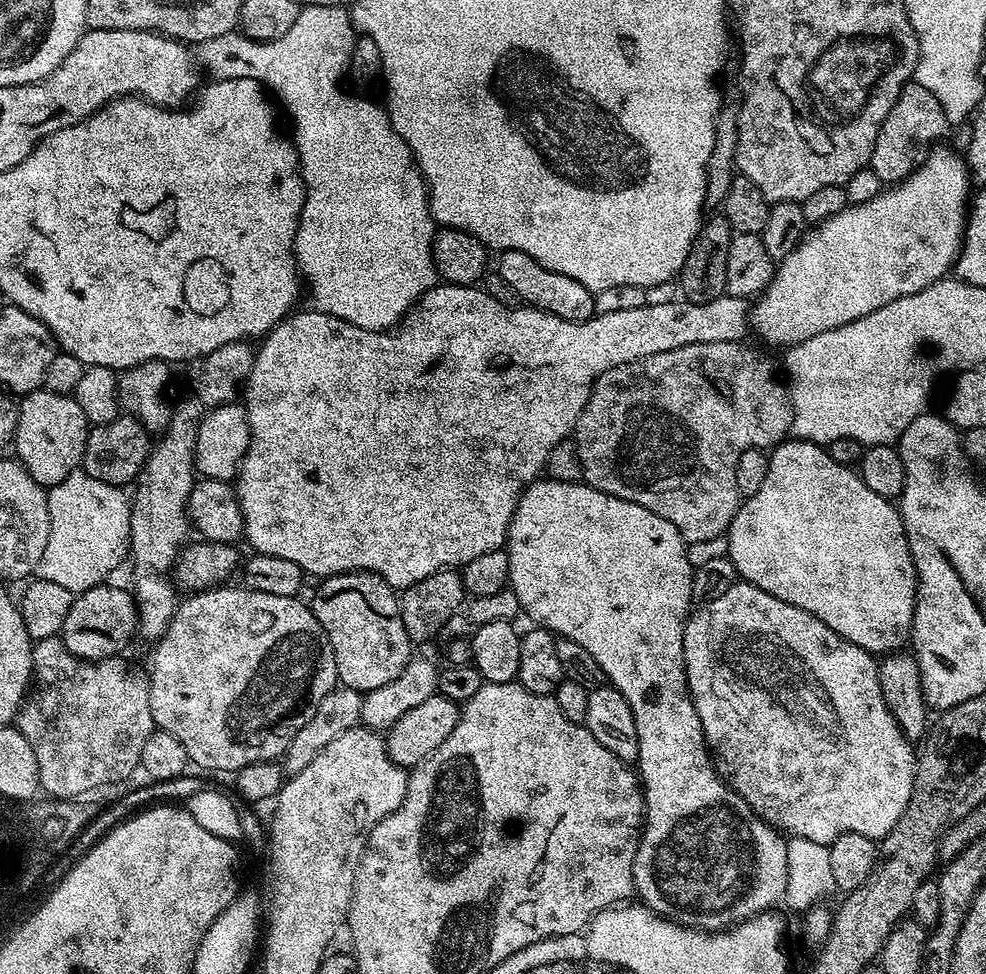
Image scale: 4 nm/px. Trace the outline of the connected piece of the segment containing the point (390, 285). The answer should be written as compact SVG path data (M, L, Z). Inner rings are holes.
M309 3L307 6L301 7L300 13L298 14L298 22L294 22L294 26L290 26L290 30L286 30L286 34L282 38L277 40L252 40L249 36L241 34L239 31L233 30L222 34L218 38L210 38L206 42L202 42L194 52L195 59L198 61L199 67L203 69L205 73L209 72L209 77L215 78L217 80L237 80L238 78L254 78L258 83L263 84L265 89L275 99L278 101L280 99L279 107L282 109L284 107L284 112L288 115L288 120L292 123L292 132L290 131L290 139L293 144L296 145L296 155L300 158L300 177L304 180L304 205L302 206L302 214L300 215L300 225L296 227L296 247L294 249L296 254L296 266L300 269L300 274L303 280L303 283L306 285L306 292L312 295L312 304L311 307L318 312L325 312L330 314L334 318L338 318L342 322L350 322L350 326L358 326L362 330L374 330L375 332L387 332L389 330L395 329L397 325L401 323L404 319L404 315L412 309L412 305L416 301L422 298L422 294L426 294L430 291L431 288L436 287L438 283L438 277L436 275L436 268L432 265L432 239L436 236L438 231L438 225L435 220L432 218L432 211L428 205L428 185L424 182L424 175L420 172L420 169L416 166L416 160L412 156L412 151L410 146L405 140L398 134L398 130L394 130L394 126L390 122L387 111L383 107L380 108L372 100L367 100L364 96L351 96L350 93L344 89L344 84L346 85L346 73L348 71L348 63L350 62L350 54L354 50L356 41L358 39L358 33L355 28L352 27L352 17L350 15L349 9L344 6L314 6Z

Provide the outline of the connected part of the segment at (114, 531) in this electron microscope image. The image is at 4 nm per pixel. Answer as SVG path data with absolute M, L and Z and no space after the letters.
M82 468L76 469L55 484L47 491L49 518L48 542L35 570L37 579L53 582L69 592L69 595L77 596L94 585L103 583L112 570L116 569L120 562L128 554L129 524L132 513L131 499L126 496L125 489L119 485L102 482L94 478Z

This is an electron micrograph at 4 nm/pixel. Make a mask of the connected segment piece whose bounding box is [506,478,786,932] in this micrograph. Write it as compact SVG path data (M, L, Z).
M538 478L525 488L520 495L518 506L514 510L514 518L508 527L506 551L510 562L508 583L510 591L518 598L520 611L532 619L533 625L547 628L557 637L564 637L576 642L582 649L598 662L607 676L607 683L617 688L630 702L630 710L634 710L634 726L638 726L638 779L644 793L644 827L640 834L640 845L636 851L636 860L632 864L634 870L634 889L639 903L655 912L656 915L672 920L675 924L683 924L686 928L698 928L706 932L722 932L731 929L742 920L757 916L759 912L767 912L777 907L776 903L784 900L786 890L786 840L772 825L755 812L746 801L721 780L716 768L712 765L712 757L708 744L704 741L702 722L698 722L698 710L694 710L692 695L688 689L688 679L684 669L684 625L694 608L692 598L692 563L688 560L686 541L666 518L658 518L658 514L650 514L646 506L638 506L634 502L626 502L614 494L606 494L587 482L562 482L551 478Z

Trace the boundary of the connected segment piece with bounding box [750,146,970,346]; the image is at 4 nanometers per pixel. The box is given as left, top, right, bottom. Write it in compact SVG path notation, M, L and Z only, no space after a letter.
M936 146L929 151L928 155L924 157L924 161L921 162L919 168L914 169L906 179L901 180L900 183L894 184L888 187L885 187L877 196L874 198L870 198L866 202L862 202L861 204L849 204L847 208L841 210L838 214L834 214L830 218L826 218L822 223L817 224L815 226L809 227L805 234L800 239L800 244L794 250L790 250L790 254L786 254L784 259L779 261L775 265L772 280L768 284L768 287L764 289L763 292L760 293L758 299L751 305L750 308L750 328L753 333L757 332L758 335L761 336L762 339L765 340L768 344L784 344L783 346L791 346L794 344L801 344L802 342L806 342L806 338L814 338L814 334L826 334L826 330L834 330L838 326L846 326L850 322L854 322L858 318L862 318L866 314L874 314L874 310L878 310L882 306L886 306L890 302L894 302L894 298L906 298L906 294L918 294L918 290L926 290L926 286L930 286L936 280L945 279L953 271L956 258L960 253L961 244L964 241L964 232L965 232L965 223L969 217L969 209L970 209L970 193L968 194L968 188L970 189L970 173L968 170L968 166L963 155L960 156L955 152L952 148L940 148L944 146Z

